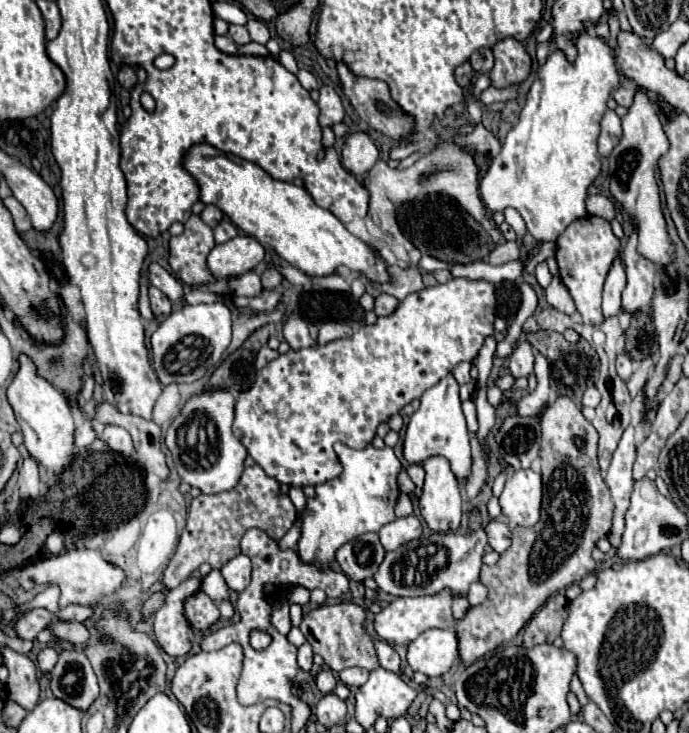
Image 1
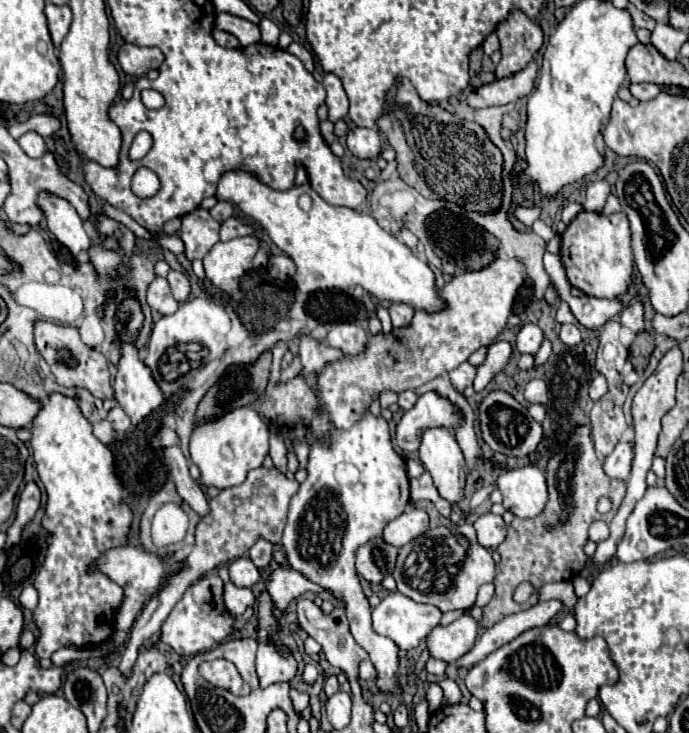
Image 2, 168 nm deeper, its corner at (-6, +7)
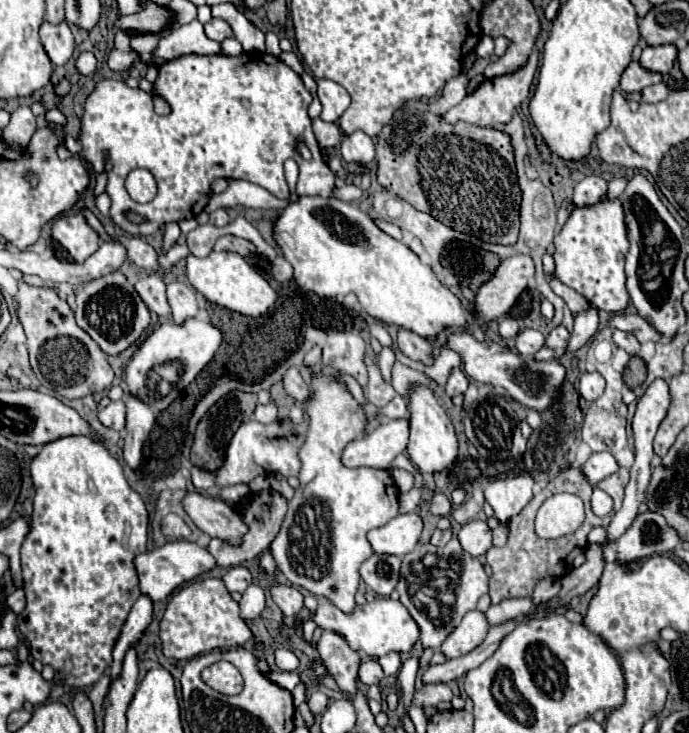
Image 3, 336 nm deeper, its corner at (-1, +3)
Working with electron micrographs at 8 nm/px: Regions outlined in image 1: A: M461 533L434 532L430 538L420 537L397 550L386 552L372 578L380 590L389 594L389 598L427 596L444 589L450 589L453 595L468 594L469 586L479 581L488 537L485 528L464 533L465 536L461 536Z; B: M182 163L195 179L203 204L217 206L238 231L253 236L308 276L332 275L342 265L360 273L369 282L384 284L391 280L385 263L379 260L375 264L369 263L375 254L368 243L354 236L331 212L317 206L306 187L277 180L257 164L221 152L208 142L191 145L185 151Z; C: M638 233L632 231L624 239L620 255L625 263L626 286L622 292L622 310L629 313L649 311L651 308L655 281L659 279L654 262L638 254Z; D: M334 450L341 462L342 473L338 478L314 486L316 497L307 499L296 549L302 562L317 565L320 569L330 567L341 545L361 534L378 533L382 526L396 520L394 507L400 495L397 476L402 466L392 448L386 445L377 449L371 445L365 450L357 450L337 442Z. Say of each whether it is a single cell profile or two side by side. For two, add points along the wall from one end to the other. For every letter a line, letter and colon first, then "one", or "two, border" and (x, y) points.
A: one
B: one
C: one
D: one

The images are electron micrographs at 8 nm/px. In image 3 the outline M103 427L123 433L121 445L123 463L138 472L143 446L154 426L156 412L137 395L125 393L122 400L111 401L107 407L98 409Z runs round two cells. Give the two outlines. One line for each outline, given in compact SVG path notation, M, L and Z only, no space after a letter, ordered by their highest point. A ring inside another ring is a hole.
M126 391L122 400L126 406L125 430L121 442L124 451L122 461L138 472L143 446L154 426L156 412L143 399L130 392Z
M123 400L111 401L107 407L98 409L98 417L103 427L124 433L126 406Z

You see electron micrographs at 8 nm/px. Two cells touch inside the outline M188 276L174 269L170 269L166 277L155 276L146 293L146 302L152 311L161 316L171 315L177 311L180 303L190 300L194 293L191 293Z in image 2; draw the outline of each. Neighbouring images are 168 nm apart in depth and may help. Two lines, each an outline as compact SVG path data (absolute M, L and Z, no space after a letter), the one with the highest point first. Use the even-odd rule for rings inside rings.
M170 269L166 276L173 297L178 301L178 304L187 302L194 295L194 293L191 293L188 276L186 273L174 269Z
M155 276L155 279L147 286L146 302L152 311L161 316L171 315L179 307L178 301L174 299L166 277Z

